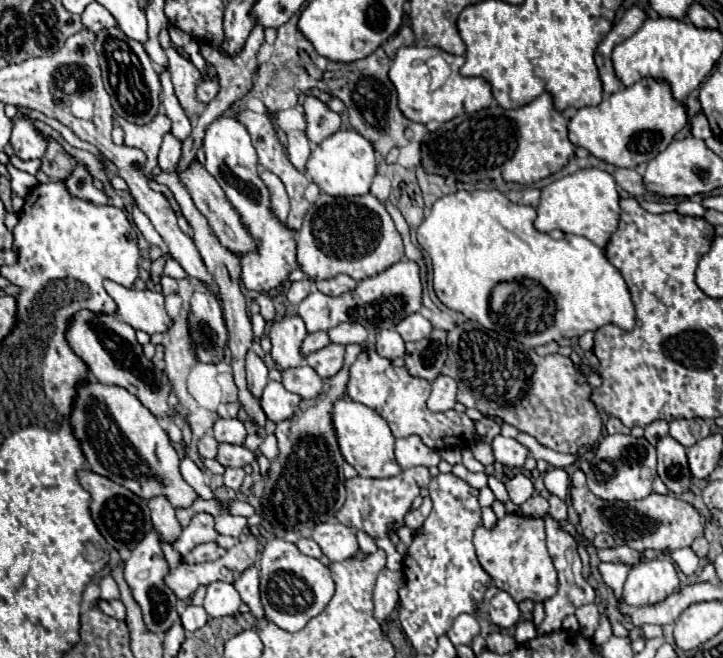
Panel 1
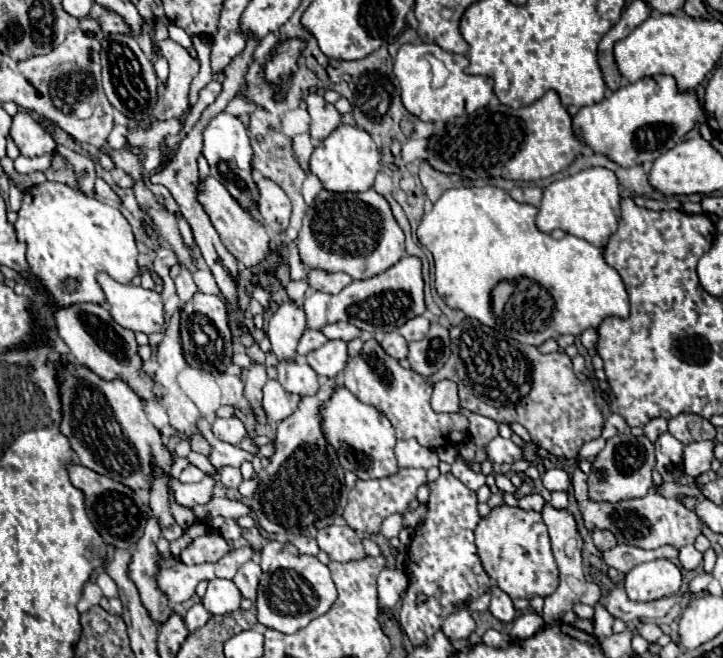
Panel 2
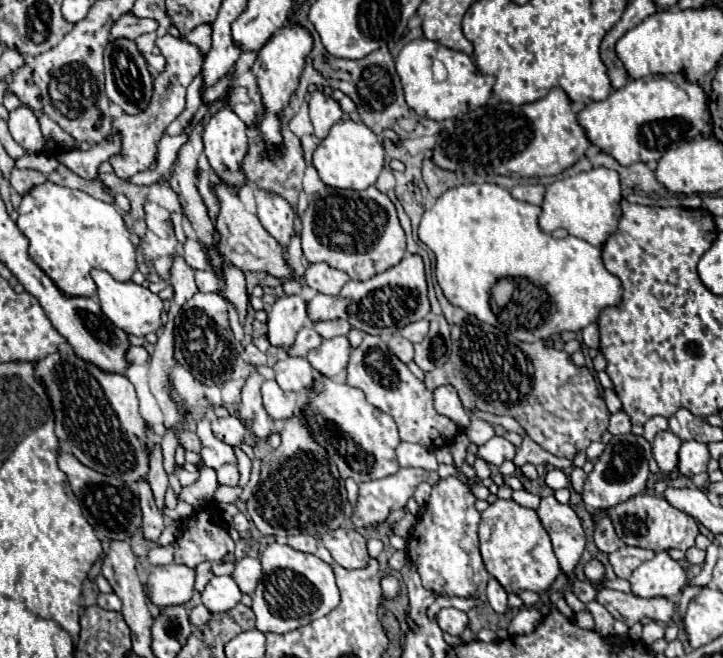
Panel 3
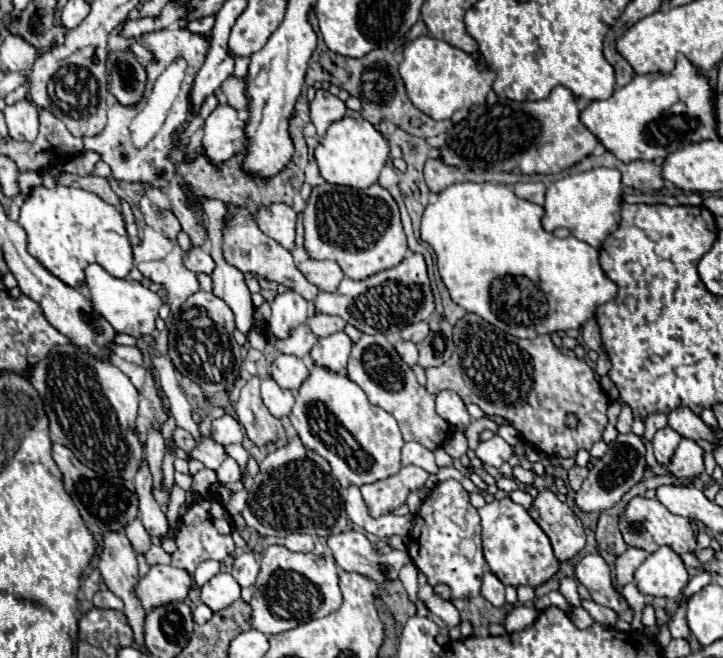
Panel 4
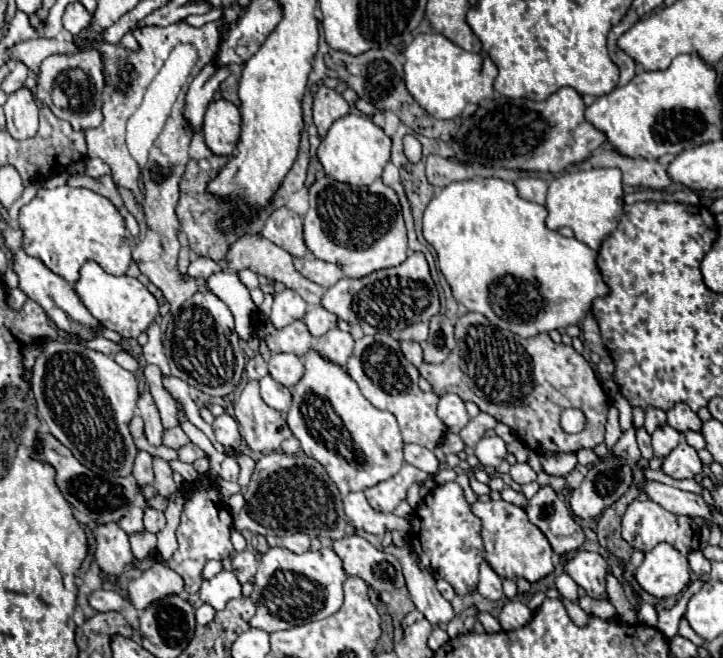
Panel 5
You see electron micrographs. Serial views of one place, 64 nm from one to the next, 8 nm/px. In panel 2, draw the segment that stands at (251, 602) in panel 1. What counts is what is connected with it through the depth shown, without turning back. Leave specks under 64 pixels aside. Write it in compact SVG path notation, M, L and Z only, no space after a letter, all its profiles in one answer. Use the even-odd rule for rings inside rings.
M250 560L246 562L234 576L234 584L236 588L240 590L242 598L248 598L248 600L256 600L256 588L258 588L258 580L262 576L262 570L260 570L260 564Z

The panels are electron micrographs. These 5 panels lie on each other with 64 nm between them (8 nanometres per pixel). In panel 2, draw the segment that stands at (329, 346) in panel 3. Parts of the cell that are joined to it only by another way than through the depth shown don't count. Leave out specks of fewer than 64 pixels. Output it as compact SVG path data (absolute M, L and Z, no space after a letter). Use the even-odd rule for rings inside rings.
M328 340L324 346L320 346L318 350L310 352L306 356L306 360L316 370L318 376L334 378L346 368L346 362L348 362L346 342L342 342L342 340Z

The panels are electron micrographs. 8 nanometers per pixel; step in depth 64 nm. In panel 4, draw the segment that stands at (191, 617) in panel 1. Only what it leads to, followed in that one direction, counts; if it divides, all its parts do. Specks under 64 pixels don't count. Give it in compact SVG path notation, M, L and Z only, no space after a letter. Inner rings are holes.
M200 604L192 610L192 618L196 624L206 624L212 618L212 610L206 604Z

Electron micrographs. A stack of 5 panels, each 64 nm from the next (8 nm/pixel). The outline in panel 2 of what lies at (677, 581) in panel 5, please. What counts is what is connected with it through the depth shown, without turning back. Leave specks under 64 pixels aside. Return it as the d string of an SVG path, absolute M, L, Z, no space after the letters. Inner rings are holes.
M666 558L638 564L626 574L626 594L634 602L652 602L678 594L680 586L680 568Z

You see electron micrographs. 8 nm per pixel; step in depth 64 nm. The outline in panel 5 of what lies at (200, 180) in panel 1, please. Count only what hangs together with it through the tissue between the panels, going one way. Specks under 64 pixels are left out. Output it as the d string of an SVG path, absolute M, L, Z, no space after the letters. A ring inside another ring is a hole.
M244 234L236 242L232 242L230 248L228 248L228 254L226 254L226 262L228 262L230 270L244 270L244 268L248 268L248 270L252 270L256 274L262 274L262 276L266 276L266 278L270 278L274 282L282 282L286 288L298 292L308 304L320 304L320 300L322 300L324 288L314 284L314 282L310 282L310 280L306 280L294 268L294 264L290 262L290 254L284 252L280 246L272 244L270 240L264 240L264 236L260 236L260 234Z

